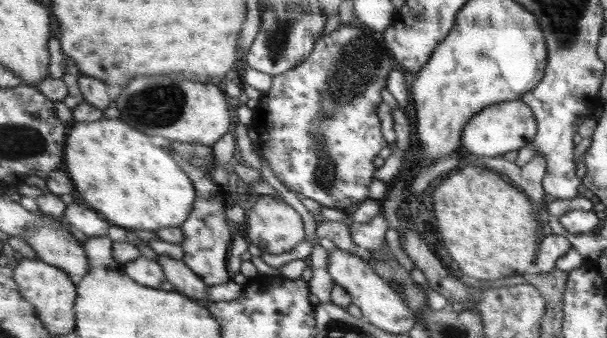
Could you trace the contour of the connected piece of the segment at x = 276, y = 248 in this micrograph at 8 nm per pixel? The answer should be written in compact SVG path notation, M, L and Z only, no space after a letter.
M261 195L244 221L243 235L249 244L258 246L262 252L279 255L299 246L304 240L304 223L301 216L283 199Z

